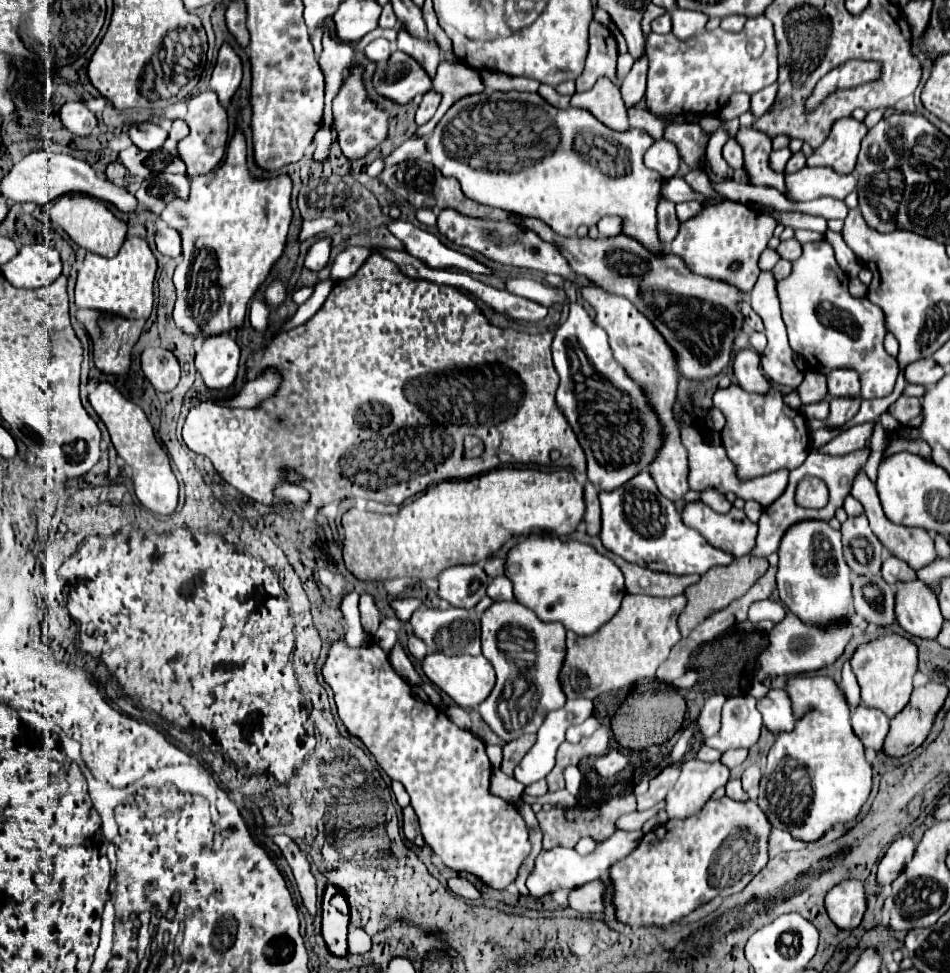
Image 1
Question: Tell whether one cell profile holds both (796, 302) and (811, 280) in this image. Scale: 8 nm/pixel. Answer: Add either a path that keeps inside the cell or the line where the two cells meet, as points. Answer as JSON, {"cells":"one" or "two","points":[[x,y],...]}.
{"cells":"one","points":[[807,292]]}

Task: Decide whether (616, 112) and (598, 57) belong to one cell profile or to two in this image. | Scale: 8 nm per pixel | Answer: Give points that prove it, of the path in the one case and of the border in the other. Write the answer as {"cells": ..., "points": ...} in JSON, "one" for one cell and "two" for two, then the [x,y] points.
{"cells":"two","points":[[576,91],[578,93],[581,93],[590,90],[599,81],[599,78],[608,78],[611,79],[611,82],[614,82],[616,85],[620,85]]}

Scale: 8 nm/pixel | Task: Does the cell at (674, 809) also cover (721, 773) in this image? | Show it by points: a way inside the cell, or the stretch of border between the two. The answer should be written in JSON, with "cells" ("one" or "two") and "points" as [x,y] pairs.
{"cells":"one","points":[[702,789]]}

